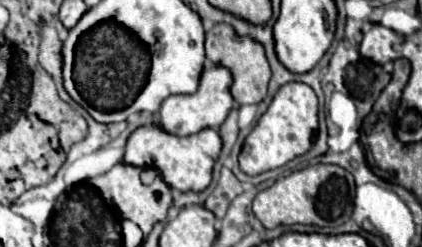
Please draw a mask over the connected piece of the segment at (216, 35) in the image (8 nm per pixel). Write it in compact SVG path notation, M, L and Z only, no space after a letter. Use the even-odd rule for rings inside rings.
M221 22L221 24L215 24L209 30L209 38L205 40L205 52L207 52L211 62L223 64L233 72L231 94L241 106L261 102L267 96L267 86L269 86L269 80L271 80L271 68L267 64L263 44L251 40L249 36L243 36L243 38L235 36L235 30L229 24Z

